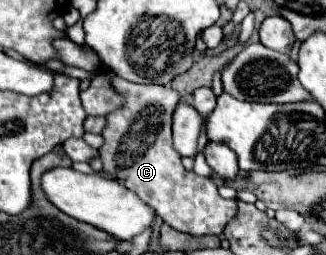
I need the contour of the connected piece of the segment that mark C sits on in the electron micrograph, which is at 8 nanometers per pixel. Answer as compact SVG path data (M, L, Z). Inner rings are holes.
M66 36L52 44L62 64L82 68L94 76L108 74L112 88L124 96L124 104L106 116L108 122L102 132L104 144L100 148L104 172L122 180L126 188L136 192L140 200L154 208L156 214L160 214L160 218L174 230L192 236L222 234L224 226L236 216L236 200L222 198L218 194L218 186L210 178L202 178L186 170L180 162L180 154L172 148L172 112L180 102L180 94L170 86L132 84L118 76L110 76L112 72L102 66L94 52L78 48Z

